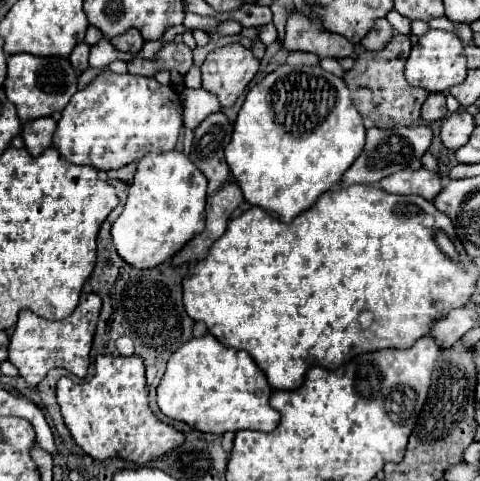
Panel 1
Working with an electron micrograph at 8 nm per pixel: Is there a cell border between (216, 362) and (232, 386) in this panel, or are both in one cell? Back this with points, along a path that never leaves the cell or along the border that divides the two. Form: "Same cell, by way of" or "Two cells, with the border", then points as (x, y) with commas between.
Same cell, by way of (225, 374)

